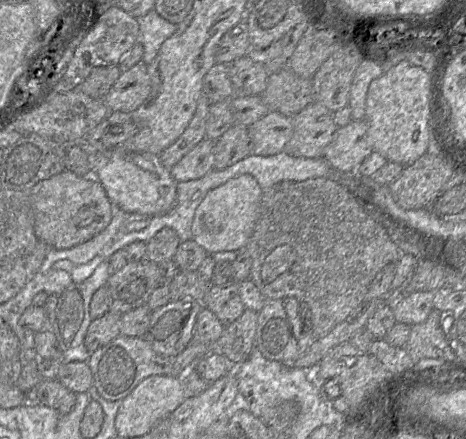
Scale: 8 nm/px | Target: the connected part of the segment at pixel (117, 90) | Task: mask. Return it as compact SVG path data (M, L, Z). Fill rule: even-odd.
M142 60L121 73L103 100L110 112L132 112L142 105L150 94L147 64Z

